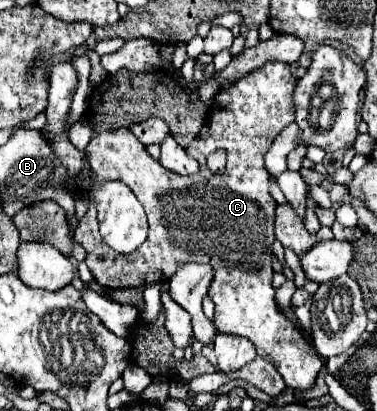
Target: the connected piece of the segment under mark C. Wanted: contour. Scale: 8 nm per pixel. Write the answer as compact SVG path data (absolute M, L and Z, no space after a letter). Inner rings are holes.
M269 61L261 69L255 69L255 73L249 73L247 77L241 77L229 87L221 89L213 99L213 101L221 101L221 109L217 109L217 113L211 111L209 117L205 119L205 123L211 123L211 131L205 125L203 129L207 129L207 135L199 133L197 137L193 137L189 145L191 157L199 161L199 173L195 175L177 175L177 173L163 169L163 165L147 153L145 145L125 127L101 131L99 135L91 137L87 145L87 155L91 159L91 169L95 177L103 181L119 179L137 195L149 219L149 235L145 243L139 245L133 253L129 255L115 253L111 247L105 247L99 235L99 227L97 227L97 213L95 213L95 207L91 205L91 209L79 221L79 227L75 229L73 237L85 247L87 251L85 263L91 269L95 281L107 289L161 283L161 281L171 279L177 267L183 263L209 263L215 271L215 279L209 287L209 297L215 303L213 325L217 333L247 337L257 347L257 355L265 357L267 361L275 365L275 369L283 375L287 387L295 391L305 391L305 389L311 389L311 385L315 383L315 377L323 367L323 361L315 353L315 347L311 345L307 335L295 327L295 323L279 309L275 301L277 289L271 283L271 277L273 277L271 245L275 241L273 221L275 221L277 203L269 195L269 173L263 163L263 155L271 147L273 139L279 135L283 127L287 127L295 119L295 109L291 103L293 89L295 89L295 79L291 75L291 65L281 63L281 61ZM215 149L227 149L229 153L227 171L223 175L213 175L205 165L207 155Z

